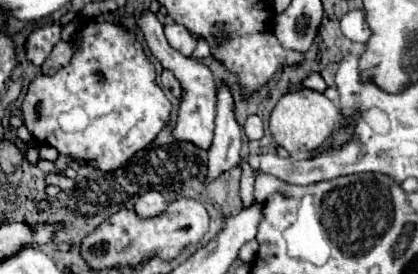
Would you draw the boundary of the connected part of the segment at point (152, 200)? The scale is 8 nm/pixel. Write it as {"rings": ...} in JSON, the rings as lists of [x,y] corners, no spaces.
{"rings":[[[150,190],[150,192],[142,194],[142,196],[138,196],[134,208],[136,208],[138,214],[144,216],[144,218],[156,216],[156,214],[162,214],[162,212],[166,210],[166,198],[164,198],[160,192]]]}

